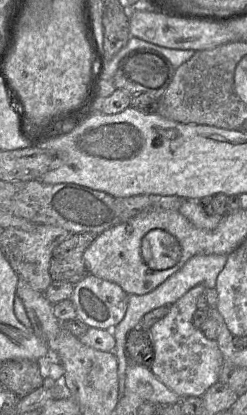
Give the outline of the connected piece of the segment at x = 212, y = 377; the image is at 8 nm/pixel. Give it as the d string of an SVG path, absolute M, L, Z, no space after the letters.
M197 285L169 307L169 312L150 329L154 342L154 361L150 370L169 389L181 398L202 397L219 381L224 357L216 340L204 336L193 324L193 315L198 309L197 298L206 292L203 285Z

